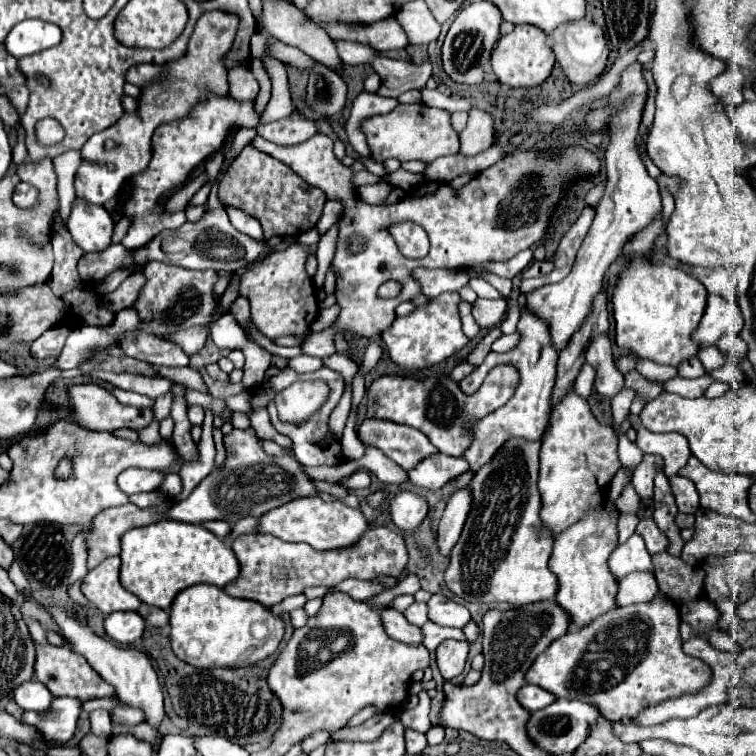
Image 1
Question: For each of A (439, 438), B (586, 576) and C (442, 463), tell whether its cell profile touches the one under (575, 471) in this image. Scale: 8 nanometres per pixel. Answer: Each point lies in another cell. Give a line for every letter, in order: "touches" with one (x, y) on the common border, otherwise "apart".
A: apart
B: touches (582, 516)
C: apart

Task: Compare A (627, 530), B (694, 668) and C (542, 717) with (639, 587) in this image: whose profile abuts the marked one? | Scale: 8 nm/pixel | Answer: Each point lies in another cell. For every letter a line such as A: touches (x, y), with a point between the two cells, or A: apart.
A: apart
B: touches (640, 602)
C: apart

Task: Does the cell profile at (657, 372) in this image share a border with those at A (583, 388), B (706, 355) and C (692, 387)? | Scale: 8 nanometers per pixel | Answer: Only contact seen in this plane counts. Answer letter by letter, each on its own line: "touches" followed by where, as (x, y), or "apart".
A: apart
B: apart
C: touches (669, 378)

